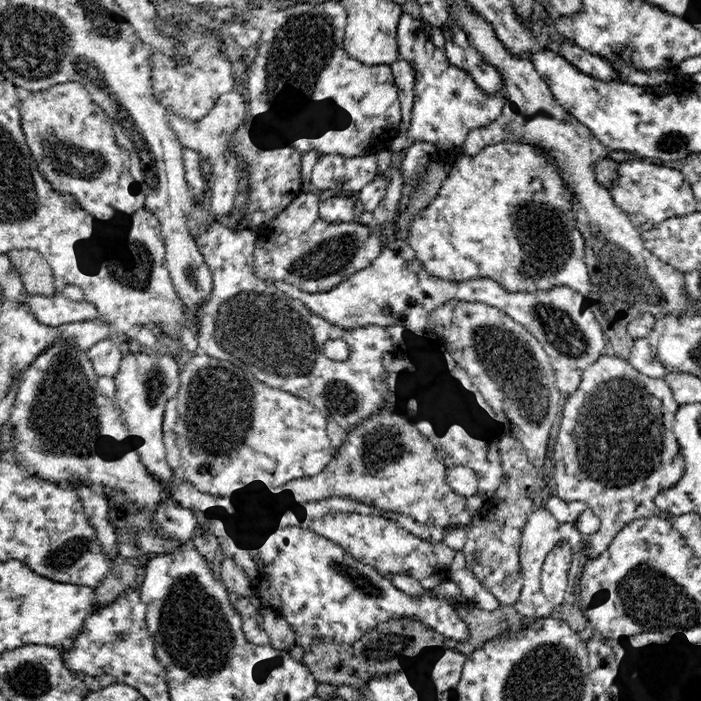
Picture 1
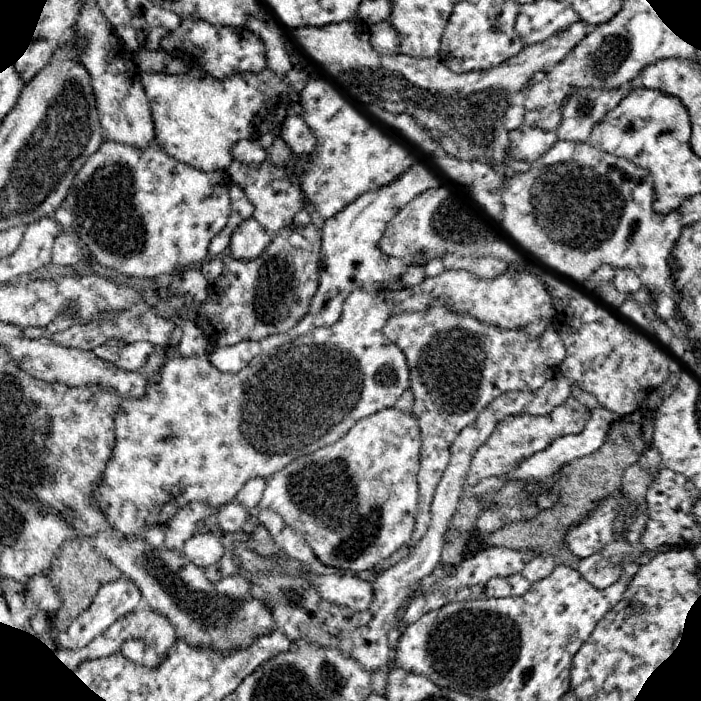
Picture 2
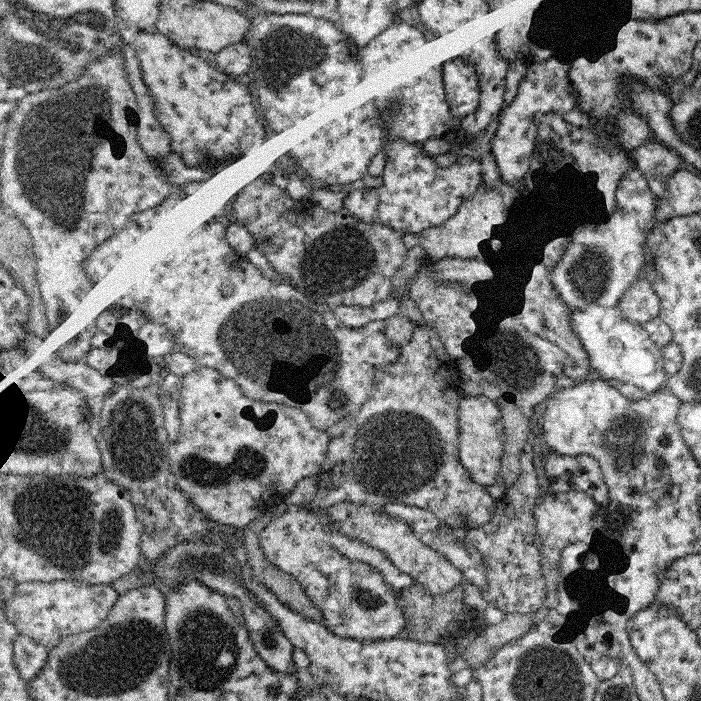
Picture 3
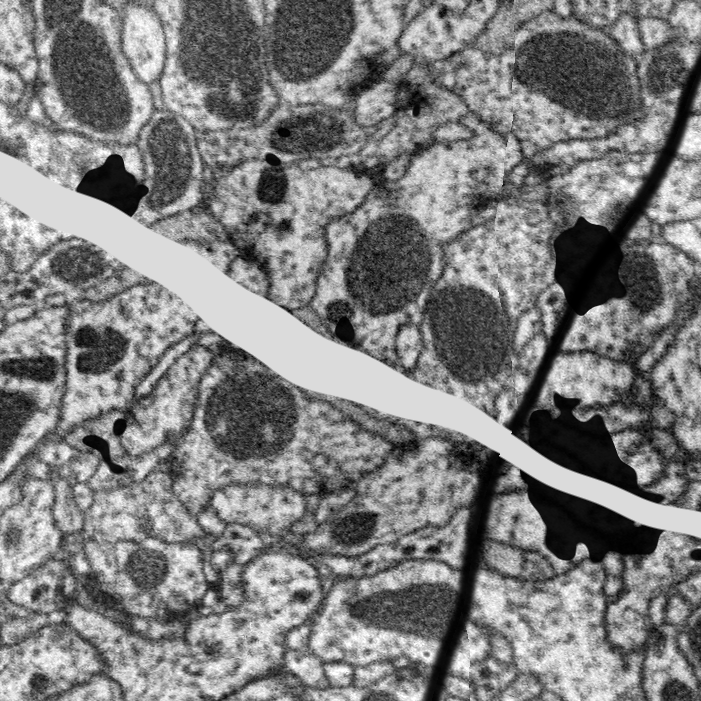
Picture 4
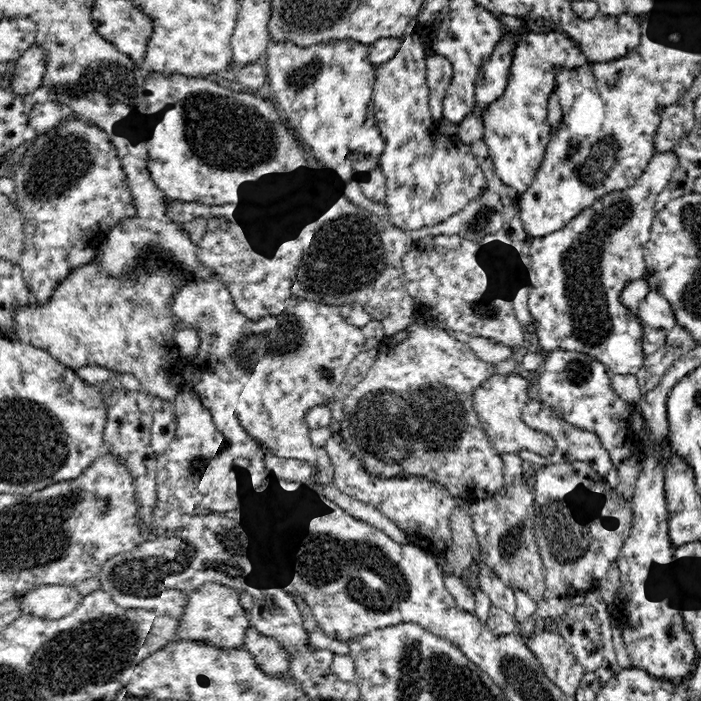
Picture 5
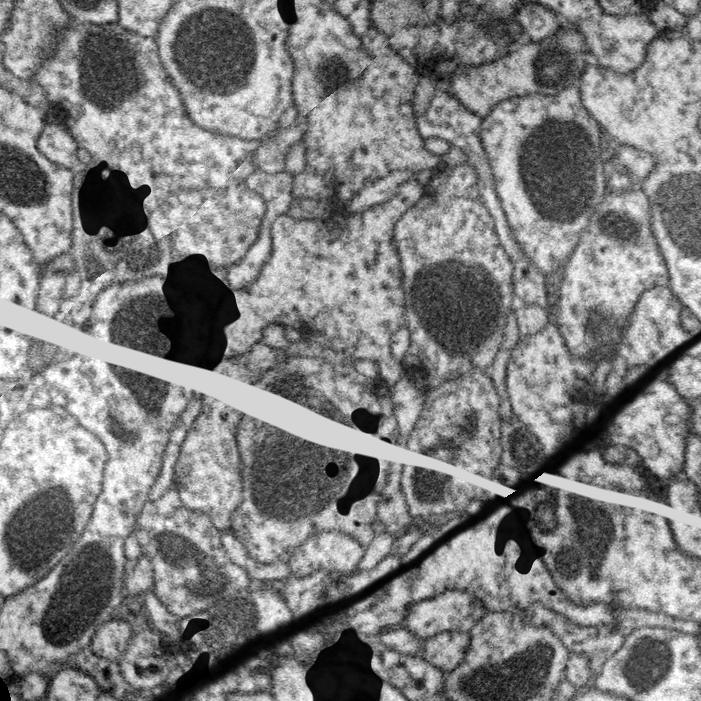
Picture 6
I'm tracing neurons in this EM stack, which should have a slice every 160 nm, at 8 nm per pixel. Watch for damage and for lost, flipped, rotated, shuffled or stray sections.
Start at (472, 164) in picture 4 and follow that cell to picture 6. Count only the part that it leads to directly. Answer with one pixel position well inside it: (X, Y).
(339, 288)

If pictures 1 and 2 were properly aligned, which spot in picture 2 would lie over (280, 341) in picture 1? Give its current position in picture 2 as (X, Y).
(317, 386)

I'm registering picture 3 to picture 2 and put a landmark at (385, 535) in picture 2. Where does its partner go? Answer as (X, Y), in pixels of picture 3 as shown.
(235, 499)

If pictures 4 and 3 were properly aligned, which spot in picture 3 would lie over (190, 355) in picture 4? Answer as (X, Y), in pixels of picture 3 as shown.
(344, 517)

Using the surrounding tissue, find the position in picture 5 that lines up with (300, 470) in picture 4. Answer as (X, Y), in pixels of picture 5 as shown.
(440, 380)

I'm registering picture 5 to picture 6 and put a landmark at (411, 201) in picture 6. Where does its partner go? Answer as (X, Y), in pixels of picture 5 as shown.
(221, 295)

